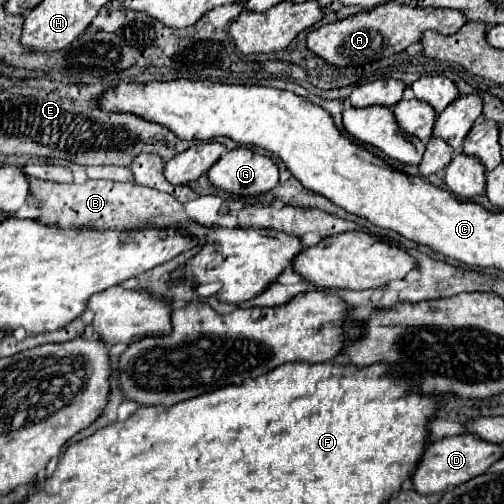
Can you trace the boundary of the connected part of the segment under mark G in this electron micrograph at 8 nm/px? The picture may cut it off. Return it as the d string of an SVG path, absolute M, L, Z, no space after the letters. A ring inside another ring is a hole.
M236 147L210 167L208 179L234 195L260 195L278 185L278 165L248 147Z

